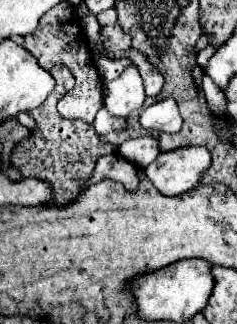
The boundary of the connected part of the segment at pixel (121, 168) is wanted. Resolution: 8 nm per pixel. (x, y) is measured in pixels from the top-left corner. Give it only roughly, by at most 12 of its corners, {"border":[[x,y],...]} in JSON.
{"border":[[119,154],[97,160],[89,184],[105,178],[121,182],[129,192],[137,190],[137,166]]}

